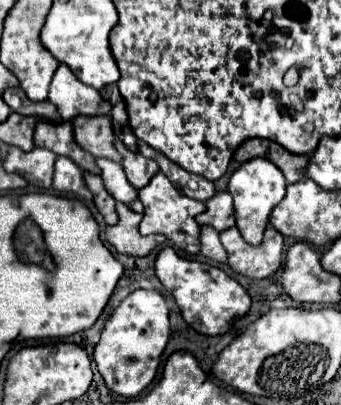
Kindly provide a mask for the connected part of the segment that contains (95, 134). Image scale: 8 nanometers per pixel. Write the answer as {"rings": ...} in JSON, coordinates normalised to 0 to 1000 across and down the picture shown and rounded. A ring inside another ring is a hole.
{"rings":[[[226,286],[208,306],[220,321],[220,346],[238,365],[267,375],[279,390],[355,400],[355,385],[331,360],[326,286]]]}

